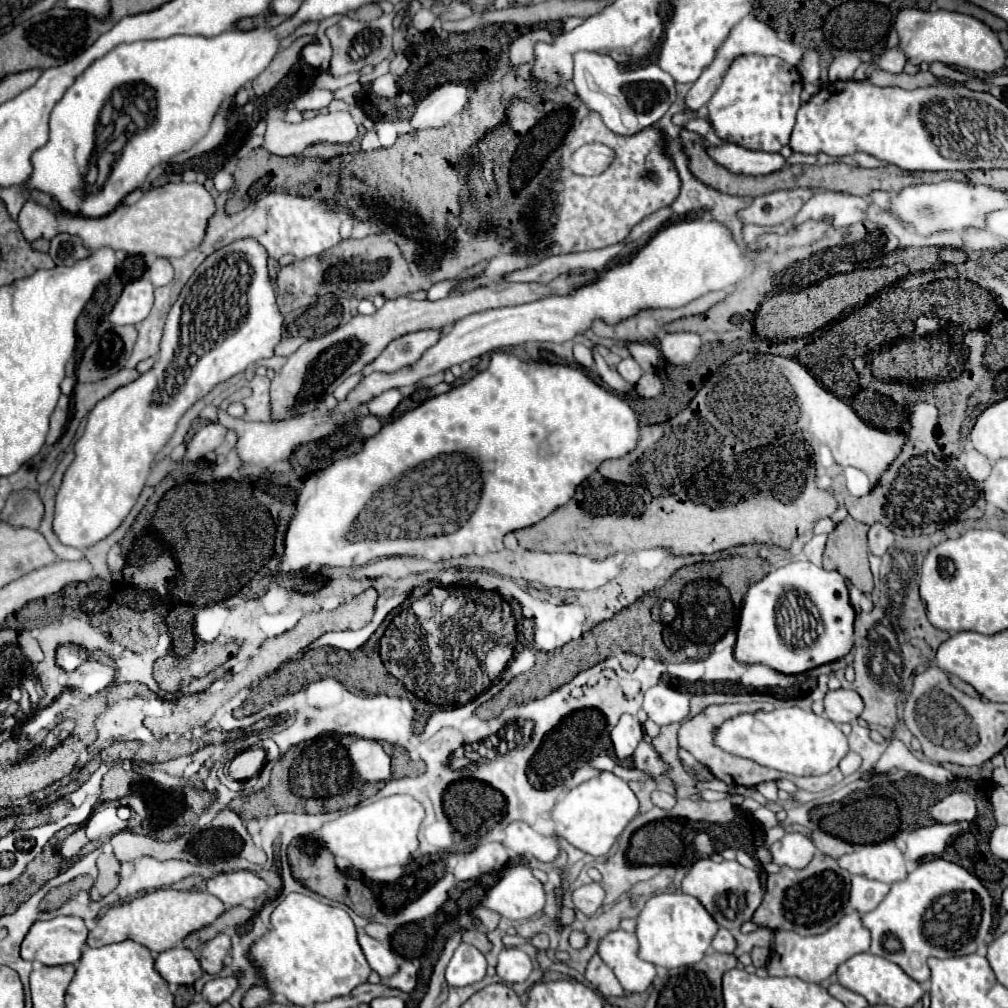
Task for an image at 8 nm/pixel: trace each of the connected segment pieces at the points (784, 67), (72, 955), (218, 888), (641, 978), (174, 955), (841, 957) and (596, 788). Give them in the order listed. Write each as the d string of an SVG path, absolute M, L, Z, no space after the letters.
M738 56L730 62L722 84L716 88L708 106L708 120L718 138L746 150L780 152L790 142L796 112L800 108L802 76L794 66L778 56Z
M58 916L32 924L20 954L24 960L40 960L46 966L76 964L86 946L88 928L82 918Z
M265 870L265 878L269 878L269 884L262 880L256 872L230 872L230 874L218 874L208 880L206 890L214 896L218 896L228 908L234 906L246 906L246 908L257 912L254 900L262 896L264 892L277 892L282 888L282 879L274 878L279 874L276 870Z
M624 930L610 932L598 942L598 954L612 968L612 972L616 974L626 992L644 992L656 978L656 966L638 958L638 938L634 934L628 934Z
M182 944L166 952L160 952L156 956L156 970L168 984L174 984L174 986L194 984L204 974L194 952L184 948Z
M848 912L842 916L834 928L826 930L820 936L800 936L796 932L786 932L786 930L776 930L774 932L774 946L770 960L766 964L766 970L770 976L796 976L806 982L824 982L830 978L840 964L850 960L856 954L864 954L870 950L870 932L866 932L866 926L862 924L862 916L858 912Z
M602 772L598 778L590 778L588 782L568 790L554 806L552 820L556 826L556 834L592 856L604 856L614 846L618 836L630 824L630 820L638 814L640 802L636 794L630 790L628 782L614 776L612 772Z

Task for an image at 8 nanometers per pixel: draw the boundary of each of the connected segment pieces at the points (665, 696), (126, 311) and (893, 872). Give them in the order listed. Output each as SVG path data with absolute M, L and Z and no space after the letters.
M658 684L644 694L644 710L658 726L682 722L690 712L690 693L676 692L666 684Z
M134 280L124 286L122 296L106 319L112 324L138 324L142 322L154 304L154 286L148 280Z
M894 840L858 846L852 854L844 854L838 864L850 874L860 874L886 884L906 880L908 876L906 858L896 848Z

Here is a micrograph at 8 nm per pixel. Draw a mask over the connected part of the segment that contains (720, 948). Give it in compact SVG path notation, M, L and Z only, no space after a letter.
M720 928L718 934L716 934L714 940L712 940L712 948L714 948L716 952L722 952L722 954L734 954L736 946L738 946L738 940L736 940L736 938L732 936L732 932L726 930L726 928Z

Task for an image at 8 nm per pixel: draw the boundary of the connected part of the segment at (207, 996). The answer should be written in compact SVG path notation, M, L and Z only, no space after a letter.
M232 974L226 978L214 978L204 986L202 998L210 1004L222 1004L232 996L232 992L238 986L240 986L240 974Z

